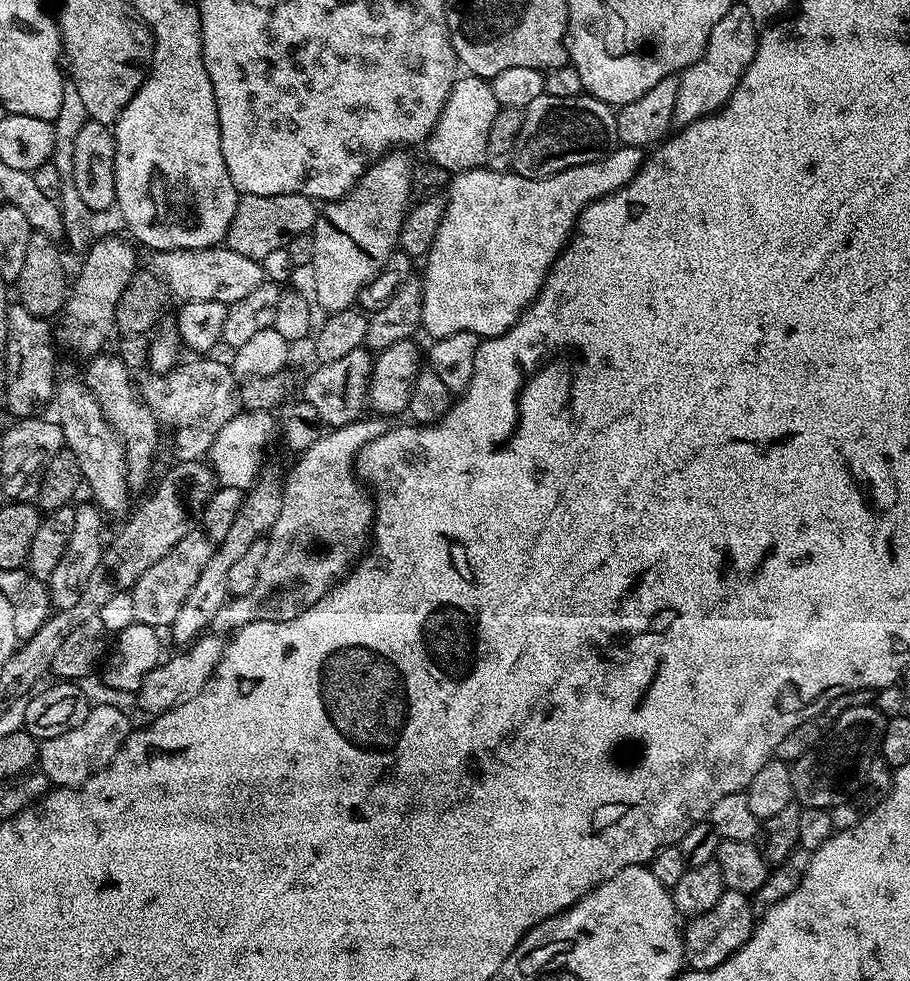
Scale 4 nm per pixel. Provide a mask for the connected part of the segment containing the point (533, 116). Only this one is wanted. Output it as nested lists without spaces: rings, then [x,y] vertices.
[[[545,94],[534,98],[534,102],[524,109],[524,121],[514,146],[511,171],[526,180],[546,178],[562,170],[570,170],[570,166],[603,160],[616,143],[613,105],[587,94],[574,98],[554,98]]]

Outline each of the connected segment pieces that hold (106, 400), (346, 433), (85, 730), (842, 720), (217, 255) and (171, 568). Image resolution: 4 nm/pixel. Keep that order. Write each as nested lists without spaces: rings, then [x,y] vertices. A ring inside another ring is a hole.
[[[97,354],[85,363],[88,365],[84,368],[82,379],[124,444],[129,485],[133,489],[140,488],[152,476],[152,459],[156,456],[156,442],[162,428],[157,424],[152,411],[141,400],[139,391],[134,387],[134,380],[132,384],[133,373],[122,363],[119,355],[104,355]]]
[[[372,414],[341,428],[325,431],[318,442],[310,446],[310,450],[299,453],[297,460],[300,461],[293,466],[288,480],[286,476],[282,484],[282,510],[278,514],[278,522],[274,522],[267,537],[268,549],[255,594],[228,599],[222,610],[214,614],[211,626],[213,633],[232,634],[244,624],[257,619],[261,615],[258,597],[283,584],[292,587],[288,592],[288,605],[285,606],[283,615],[288,618],[295,616],[298,610],[309,608],[315,600],[321,600],[341,575],[340,563],[344,556],[336,548],[345,544],[352,552],[365,551],[364,539],[369,539],[374,523],[374,500],[356,474],[356,455],[362,446],[378,438],[384,431],[385,421],[379,415]],[[316,543],[324,547],[320,556],[312,549],[312,544]]]
[[[109,706],[91,707],[86,721],[57,738],[50,738],[39,743],[37,749],[38,768],[59,788],[79,787],[95,771],[100,771],[120,752],[126,738],[132,731],[131,717]]]
[[[872,704],[854,706],[850,710],[846,710],[846,714],[842,714],[838,718],[838,722],[834,722],[834,726],[818,746],[814,746],[806,754],[802,754],[802,758],[791,761],[792,795],[795,803],[804,808],[827,808],[829,810],[840,804],[849,803],[852,795],[860,787],[862,789],[865,787],[870,762],[877,759],[880,750],[885,723],[886,717]]]
[[[227,246],[215,248],[194,248],[192,250],[166,250],[152,252],[152,261],[146,264],[147,271],[156,275],[163,282],[177,301],[183,302],[222,302],[233,304],[238,298],[246,298],[250,290],[265,283],[264,266],[261,261],[246,258]]]
[[[194,530],[166,554],[166,558],[158,558],[131,590],[134,602],[134,618],[137,624],[145,624],[157,630],[167,629],[178,618],[178,610],[182,610],[182,602],[186,602],[186,594],[190,594],[194,582],[198,582],[198,574],[210,562],[214,551],[213,541],[203,531]]]

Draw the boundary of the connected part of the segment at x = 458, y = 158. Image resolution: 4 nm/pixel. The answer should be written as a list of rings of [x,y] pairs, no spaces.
[[[461,75],[452,85],[446,106],[442,106],[442,114],[427,138],[427,159],[442,166],[449,174],[485,167],[486,138],[490,138],[490,126],[497,111],[498,105],[491,83],[483,76]]]

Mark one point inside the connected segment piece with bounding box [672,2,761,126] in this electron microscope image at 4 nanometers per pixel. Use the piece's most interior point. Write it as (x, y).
(705, 87)

